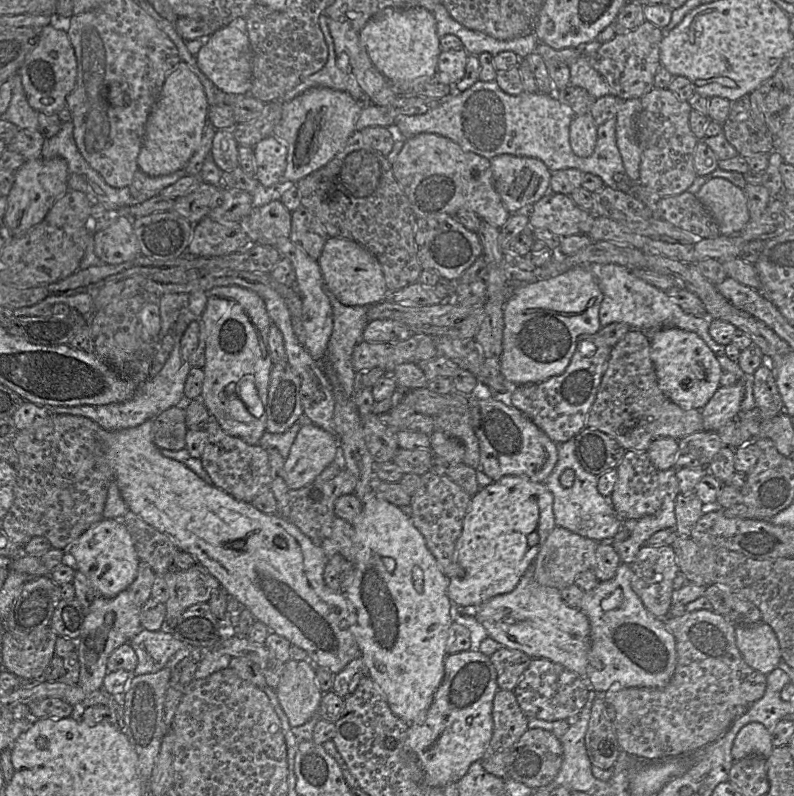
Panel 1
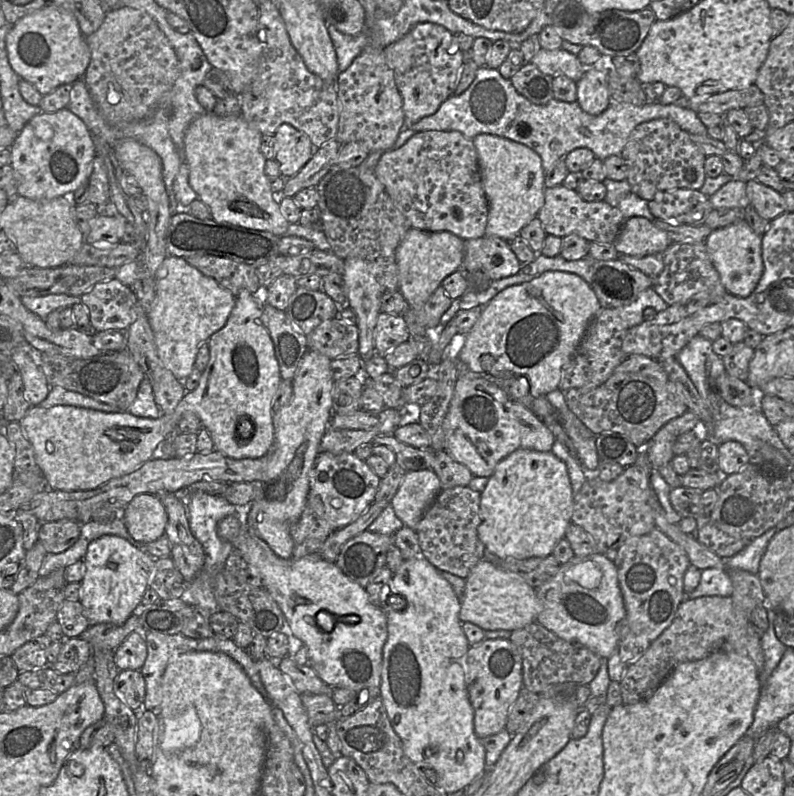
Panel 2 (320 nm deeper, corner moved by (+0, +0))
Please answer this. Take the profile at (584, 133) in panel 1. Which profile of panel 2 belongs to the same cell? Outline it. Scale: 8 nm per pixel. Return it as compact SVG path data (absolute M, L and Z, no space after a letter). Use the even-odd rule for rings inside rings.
M603 58L602 63L587 67L577 82L576 101L584 112L596 116L603 113L610 105L611 99L608 88L609 71L608 59Z

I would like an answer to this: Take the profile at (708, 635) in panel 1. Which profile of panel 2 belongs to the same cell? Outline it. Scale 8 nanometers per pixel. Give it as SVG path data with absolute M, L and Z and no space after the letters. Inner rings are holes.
M704 596L682 602L671 625L625 670L620 681L622 704L632 705L650 699L677 666L701 660L716 651L733 650L749 657L759 676L764 666L760 635L750 621L735 614L731 596Z

